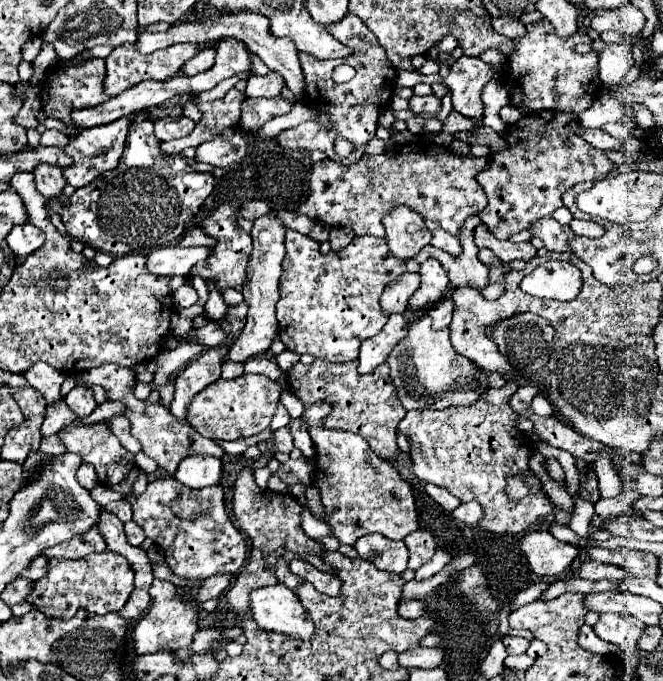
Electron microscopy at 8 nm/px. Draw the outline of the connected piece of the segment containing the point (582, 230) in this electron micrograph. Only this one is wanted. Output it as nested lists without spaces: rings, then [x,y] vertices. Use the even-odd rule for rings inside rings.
[[[573,220],[571,224],[571,230],[577,234],[577,236],[589,236],[589,238],[599,238],[605,234],[605,228],[593,220]]]

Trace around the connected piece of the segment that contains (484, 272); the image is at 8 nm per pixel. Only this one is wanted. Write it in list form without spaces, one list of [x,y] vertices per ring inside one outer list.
[[[474,215],[467,218],[467,222],[463,224],[463,234],[459,234],[459,240],[463,246],[461,256],[449,256],[447,252],[437,248],[423,248],[413,259],[421,264],[429,256],[435,256],[451,274],[451,286],[475,286],[483,290],[489,282],[489,268],[483,262],[479,262],[477,258],[479,248],[473,242],[473,228],[479,222],[481,222],[479,216]]]

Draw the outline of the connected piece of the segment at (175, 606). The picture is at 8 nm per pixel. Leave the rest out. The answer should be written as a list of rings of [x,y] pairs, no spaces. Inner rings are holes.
[[[154,579],[149,590],[151,608],[133,628],[133,648],[137,654],[155,654],[159,650],[179,650],[193,644],[193,634],[197,632],[197,606],[191,600],[185,600],[183,594],[167,580]]]

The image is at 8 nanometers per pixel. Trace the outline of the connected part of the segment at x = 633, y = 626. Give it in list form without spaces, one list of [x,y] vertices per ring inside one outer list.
[[[601,614],[593,630],[601,640],[617,644],[623,654],[633,654],[637,650],[637,640],[641,638],[645,624],[625,614]]]

